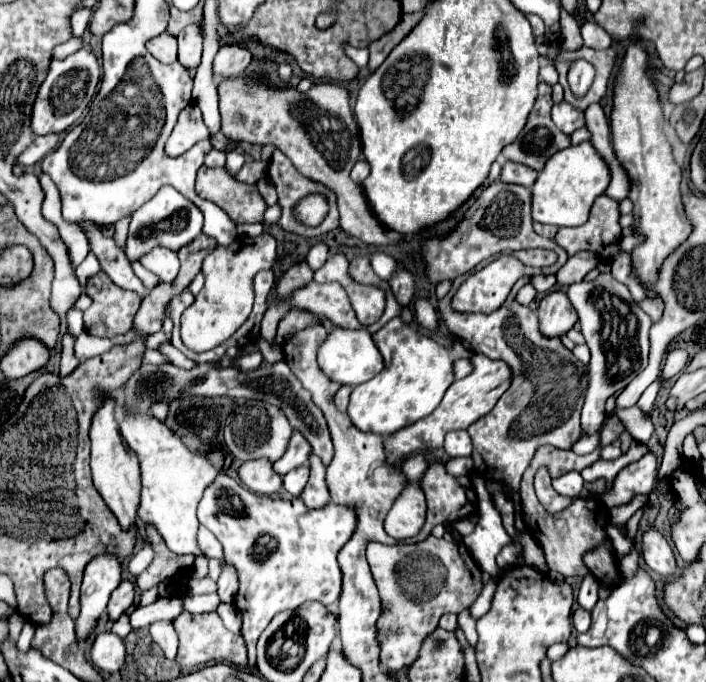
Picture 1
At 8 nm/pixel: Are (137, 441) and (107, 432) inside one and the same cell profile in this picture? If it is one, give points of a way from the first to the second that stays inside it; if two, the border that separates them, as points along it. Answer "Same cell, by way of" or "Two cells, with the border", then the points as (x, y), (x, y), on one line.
Two cells, with the border (118, 419), (119, 432), (123, 442), (137, 456), (141, 471), (141, 501), (137, 512), (138, 521)

